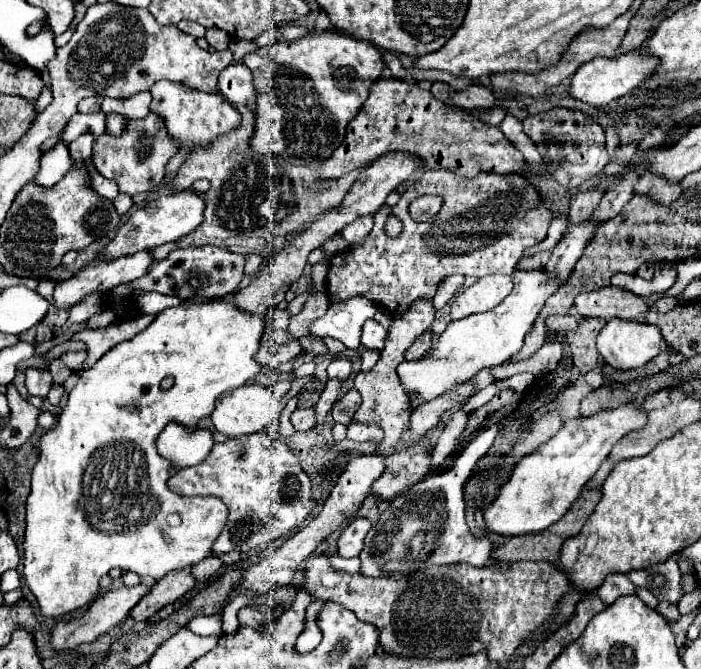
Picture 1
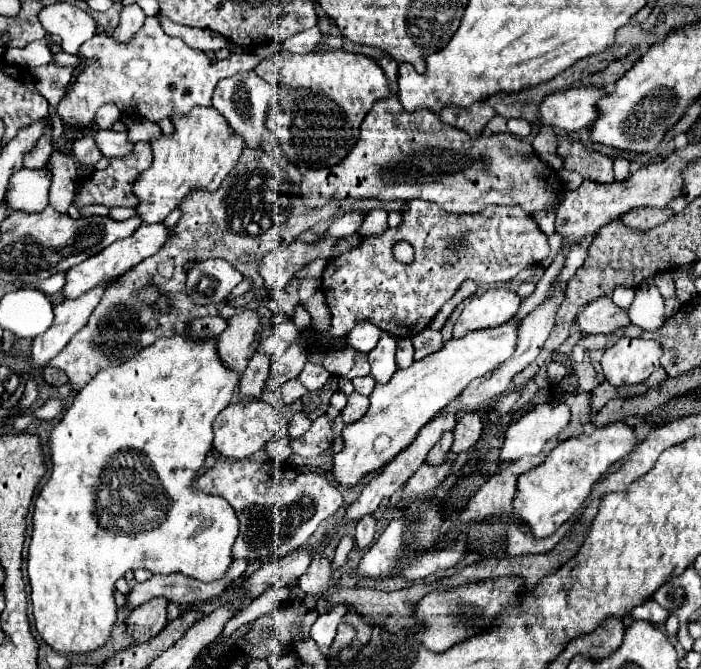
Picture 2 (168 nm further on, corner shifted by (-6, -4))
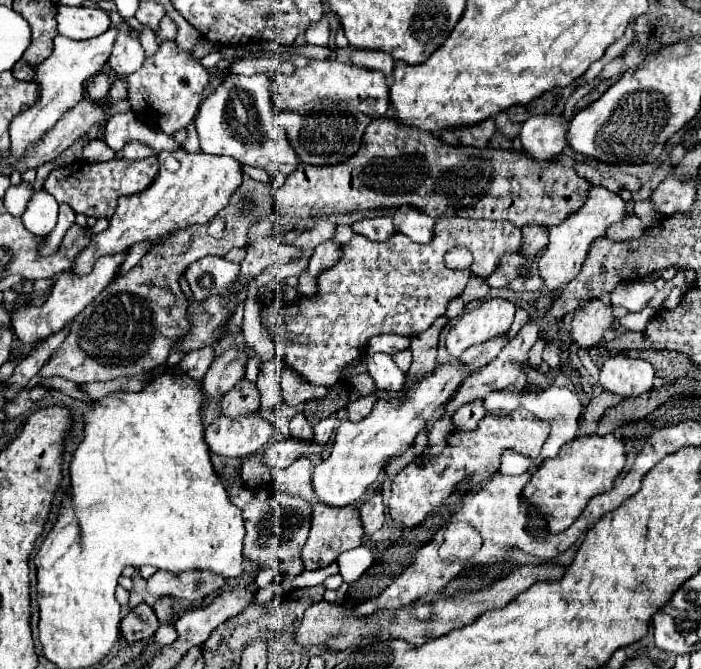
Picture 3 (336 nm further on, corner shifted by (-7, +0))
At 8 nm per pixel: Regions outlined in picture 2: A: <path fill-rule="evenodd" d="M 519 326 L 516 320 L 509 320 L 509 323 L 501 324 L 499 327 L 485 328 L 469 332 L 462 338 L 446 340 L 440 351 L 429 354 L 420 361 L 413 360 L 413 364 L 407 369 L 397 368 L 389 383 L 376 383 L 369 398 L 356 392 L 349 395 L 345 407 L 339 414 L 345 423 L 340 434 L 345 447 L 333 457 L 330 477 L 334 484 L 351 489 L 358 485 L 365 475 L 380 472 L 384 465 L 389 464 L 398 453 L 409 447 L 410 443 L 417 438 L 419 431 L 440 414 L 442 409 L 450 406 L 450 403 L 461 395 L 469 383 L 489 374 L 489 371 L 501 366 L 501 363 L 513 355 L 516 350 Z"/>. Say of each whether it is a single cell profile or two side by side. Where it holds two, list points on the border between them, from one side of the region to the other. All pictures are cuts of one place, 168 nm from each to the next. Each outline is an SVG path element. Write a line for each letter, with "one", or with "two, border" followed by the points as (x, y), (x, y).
A: two, border (369, 397), (366, 411), (357, 420), (345, 424)

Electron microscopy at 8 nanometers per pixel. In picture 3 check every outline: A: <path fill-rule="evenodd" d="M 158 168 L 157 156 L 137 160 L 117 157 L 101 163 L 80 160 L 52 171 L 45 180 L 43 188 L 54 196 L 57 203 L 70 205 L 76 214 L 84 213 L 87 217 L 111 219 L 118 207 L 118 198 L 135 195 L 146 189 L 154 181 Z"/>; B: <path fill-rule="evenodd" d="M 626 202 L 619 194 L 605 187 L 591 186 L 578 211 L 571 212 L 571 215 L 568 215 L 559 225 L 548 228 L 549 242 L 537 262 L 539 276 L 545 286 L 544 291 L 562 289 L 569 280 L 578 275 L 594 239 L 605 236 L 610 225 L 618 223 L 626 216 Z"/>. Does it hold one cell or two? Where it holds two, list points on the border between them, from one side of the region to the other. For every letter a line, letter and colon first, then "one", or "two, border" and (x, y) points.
A: one
B: one

